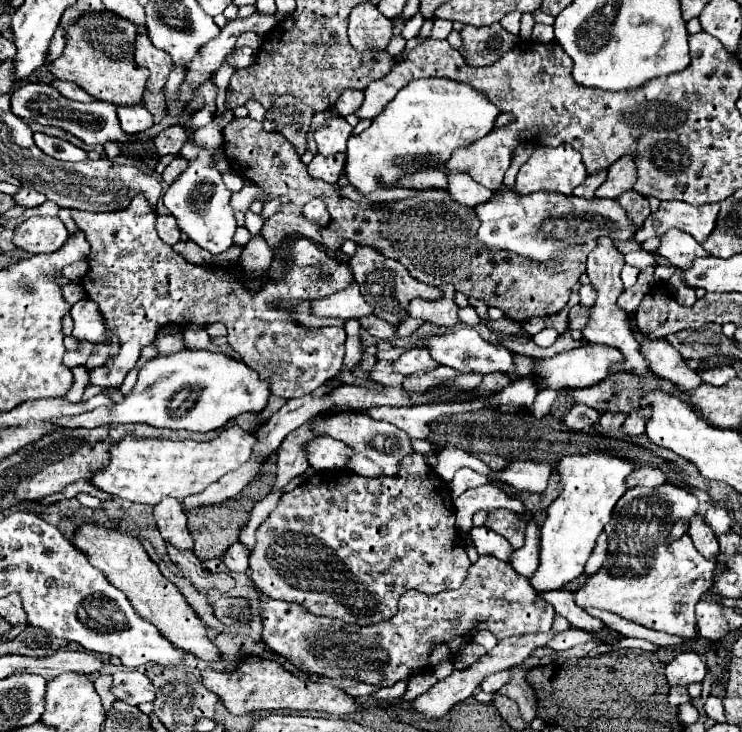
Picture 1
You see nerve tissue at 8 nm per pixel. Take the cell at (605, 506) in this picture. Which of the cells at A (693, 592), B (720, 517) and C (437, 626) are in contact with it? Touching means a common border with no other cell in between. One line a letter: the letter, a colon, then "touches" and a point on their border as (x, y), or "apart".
A: touches (613, 509)
B: apart
C: touches (532, 587)

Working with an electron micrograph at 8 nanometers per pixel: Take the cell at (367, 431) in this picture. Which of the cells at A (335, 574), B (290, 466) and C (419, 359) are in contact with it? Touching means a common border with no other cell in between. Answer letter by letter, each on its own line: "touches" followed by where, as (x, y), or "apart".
A: touches (380, 475)
B: touches (312, 429)
C: apart

